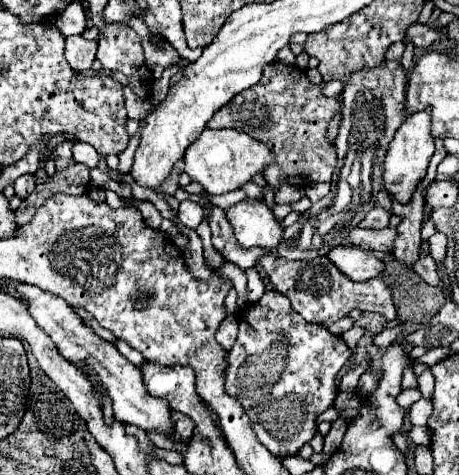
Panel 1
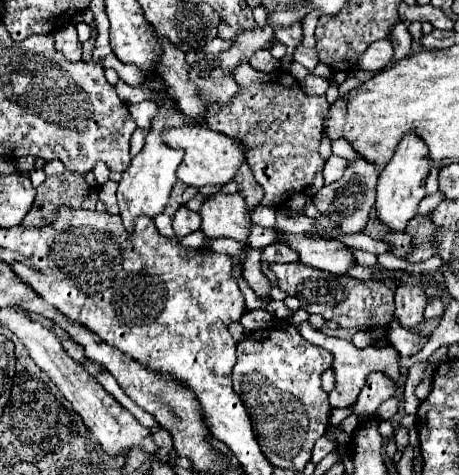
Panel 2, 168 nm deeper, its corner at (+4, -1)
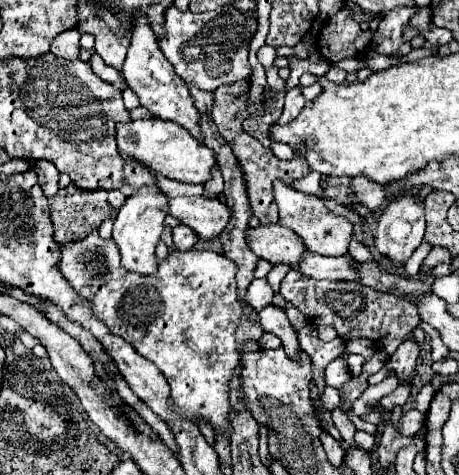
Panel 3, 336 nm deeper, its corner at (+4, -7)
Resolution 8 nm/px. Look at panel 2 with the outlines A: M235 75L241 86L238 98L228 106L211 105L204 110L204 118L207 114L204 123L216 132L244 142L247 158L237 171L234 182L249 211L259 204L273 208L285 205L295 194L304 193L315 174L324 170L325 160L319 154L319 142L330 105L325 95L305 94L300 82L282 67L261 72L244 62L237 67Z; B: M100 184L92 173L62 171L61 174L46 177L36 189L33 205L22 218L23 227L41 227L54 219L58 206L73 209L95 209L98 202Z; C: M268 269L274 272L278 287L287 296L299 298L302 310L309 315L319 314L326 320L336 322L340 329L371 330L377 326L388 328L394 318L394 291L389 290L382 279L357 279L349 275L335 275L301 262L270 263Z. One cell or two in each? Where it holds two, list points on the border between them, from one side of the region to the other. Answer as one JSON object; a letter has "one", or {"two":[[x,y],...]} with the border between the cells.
{"A":{"two":[[246,161],[252,176],[264,192],[260,203]]},"B":"one","C":"one"}

